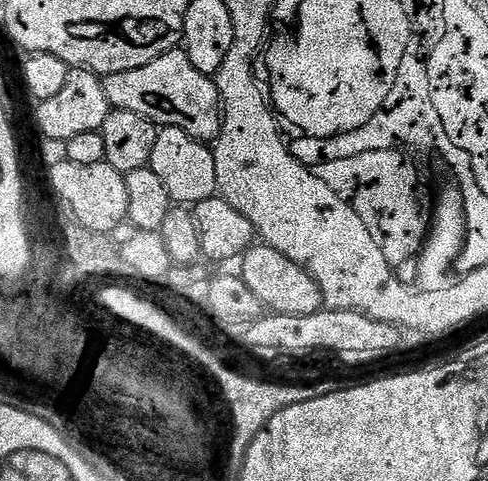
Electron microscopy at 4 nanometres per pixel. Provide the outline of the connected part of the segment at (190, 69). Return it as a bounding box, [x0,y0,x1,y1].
[103,48,223,143]

